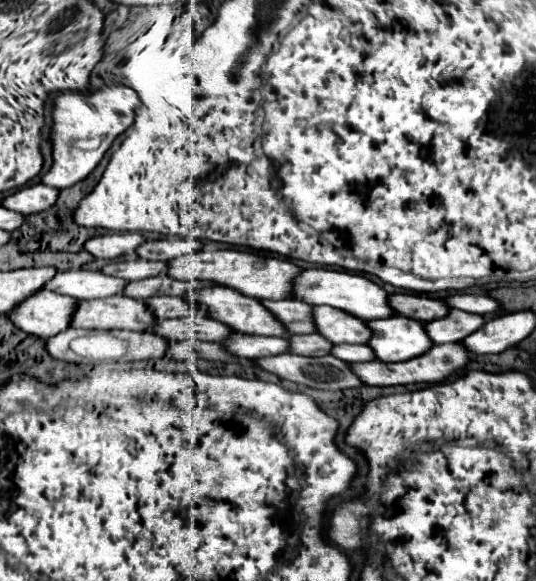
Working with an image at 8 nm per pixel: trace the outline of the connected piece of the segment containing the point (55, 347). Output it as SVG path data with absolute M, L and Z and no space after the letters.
M72 327L72 329L66 329L66 331L50 337L50 339L46 339L46 349L48 349L48 353L50 353L52 357L56 357L56 359L78 363L78 359L76 359L78 355L70 349L70 341L72 341L72 339L76 339L76 329L74 329L74 327Z

